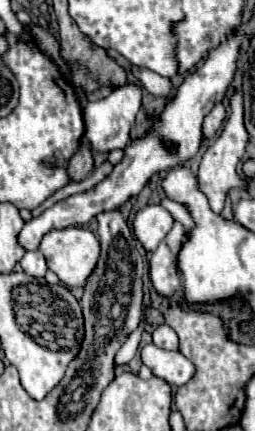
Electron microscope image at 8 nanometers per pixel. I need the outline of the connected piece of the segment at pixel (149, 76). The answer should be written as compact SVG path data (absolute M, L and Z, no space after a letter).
M135 68L135 76L139 82L143 82L145 90L155 94L155 96L167 96L169 90L171 90L171 82L169 78L163 78L151 70L145 70L145 68Z

